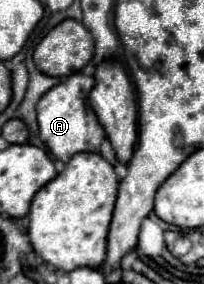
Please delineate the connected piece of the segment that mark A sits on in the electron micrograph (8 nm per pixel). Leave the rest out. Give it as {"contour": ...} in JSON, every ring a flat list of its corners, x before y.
{"contour":[[79,72,71,74,65,82,53,86,47,94,43,94,43,98,37,104,39,138,49,148,51,156,61,162,71,160,71,156,75,156,79,152,97,152,105,138,105,130,99,124,97,116,91,110,89,100,87,100,93,84,95,84,95,80,91,76,85,76]]}

